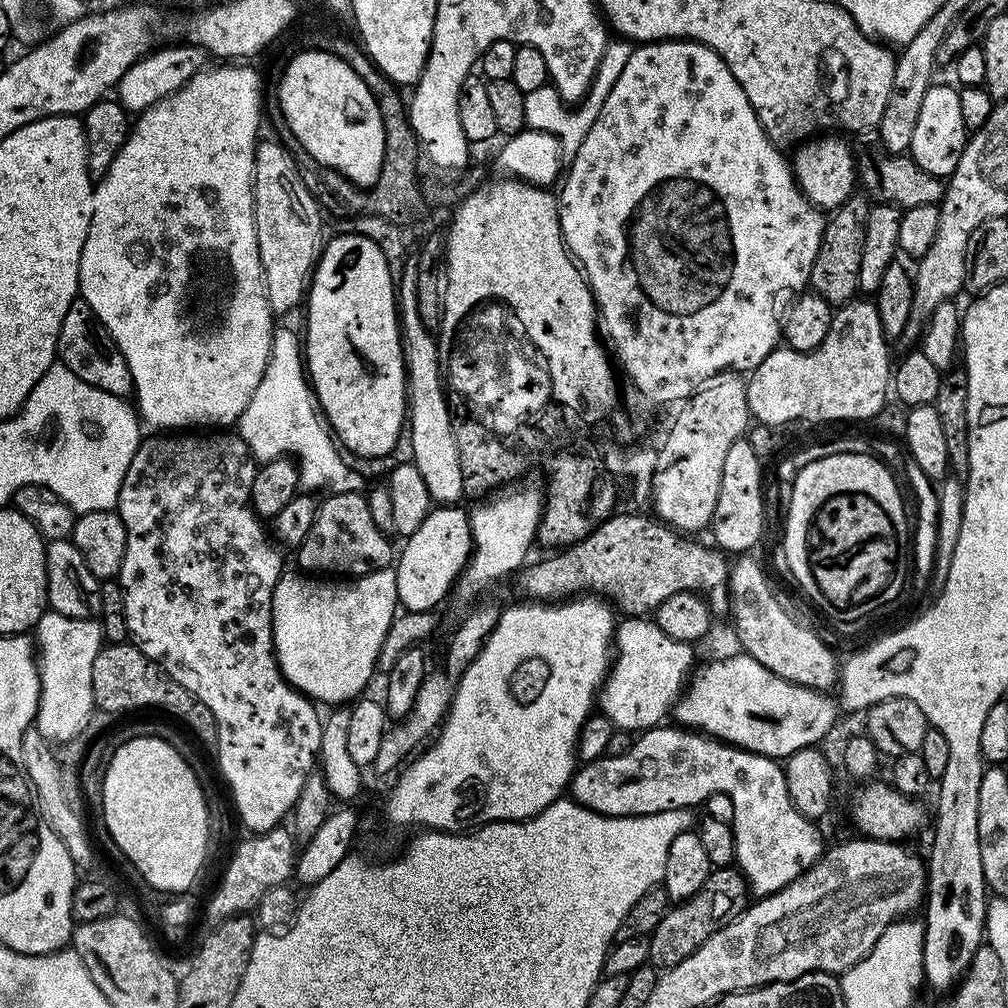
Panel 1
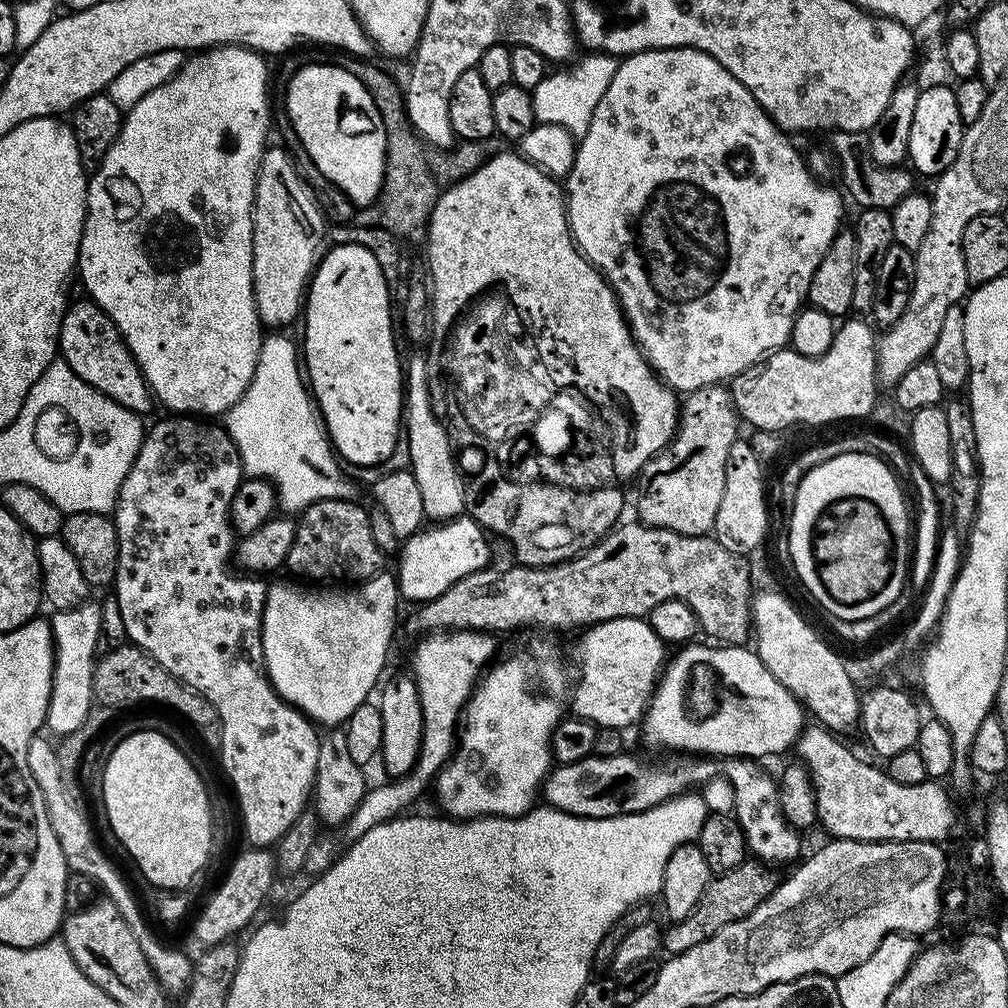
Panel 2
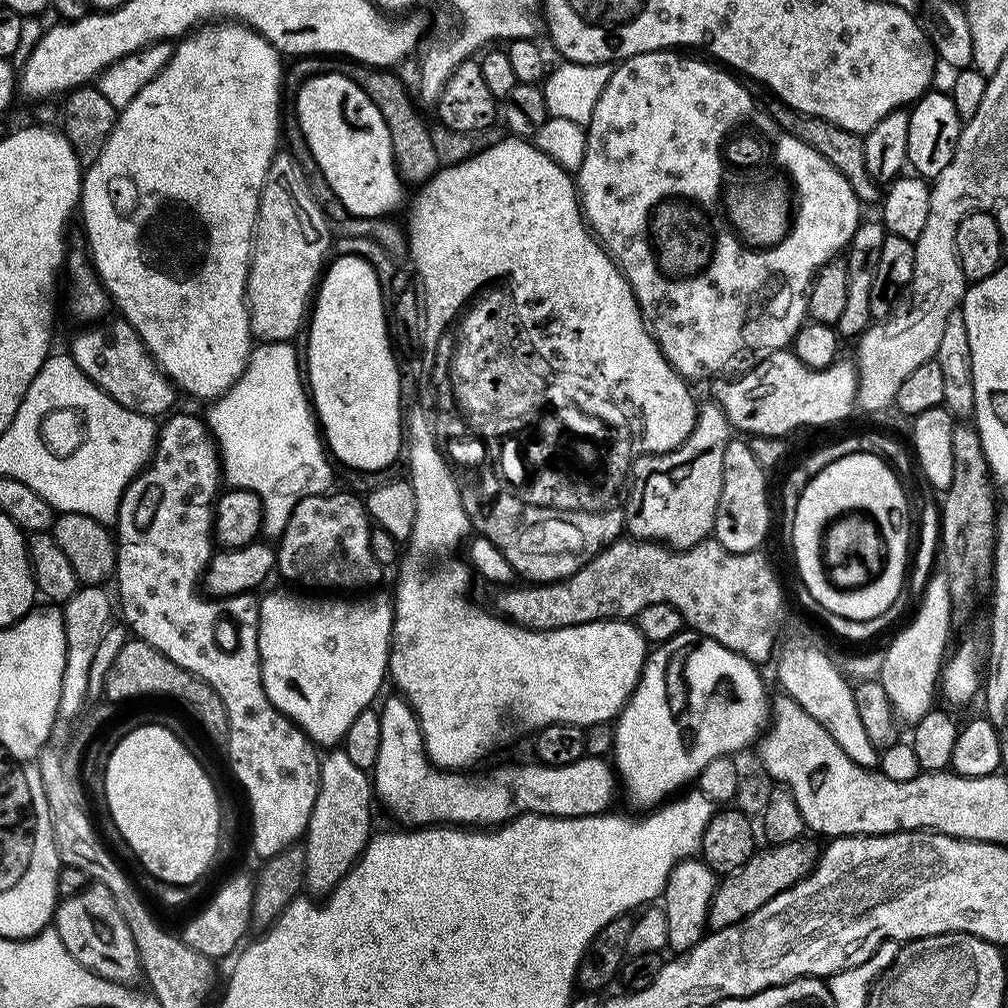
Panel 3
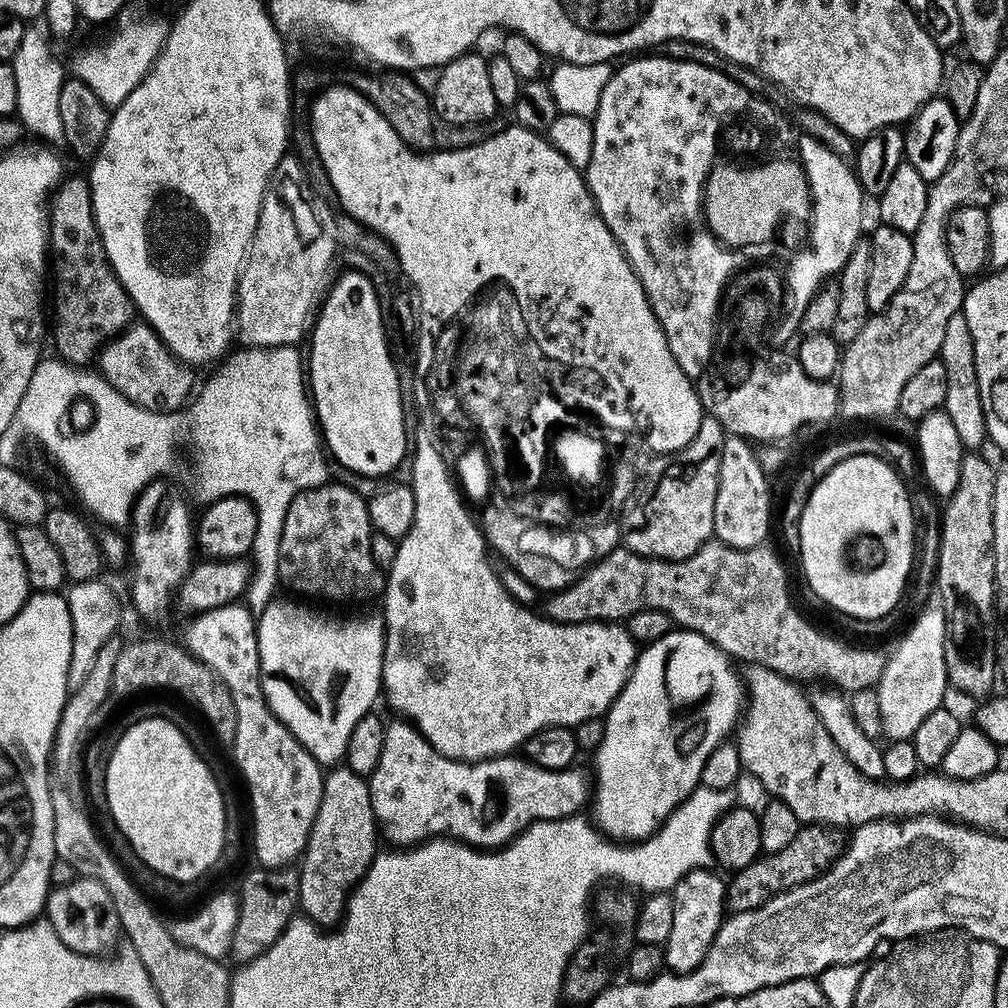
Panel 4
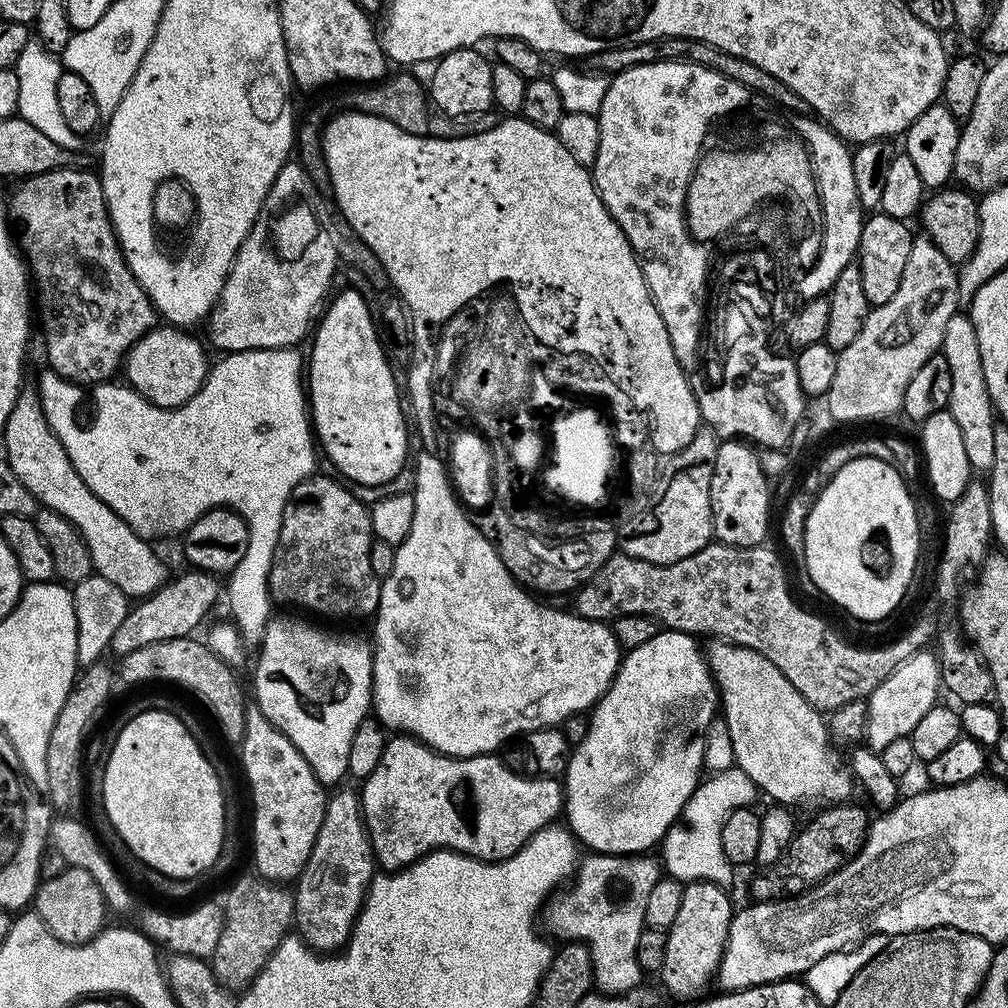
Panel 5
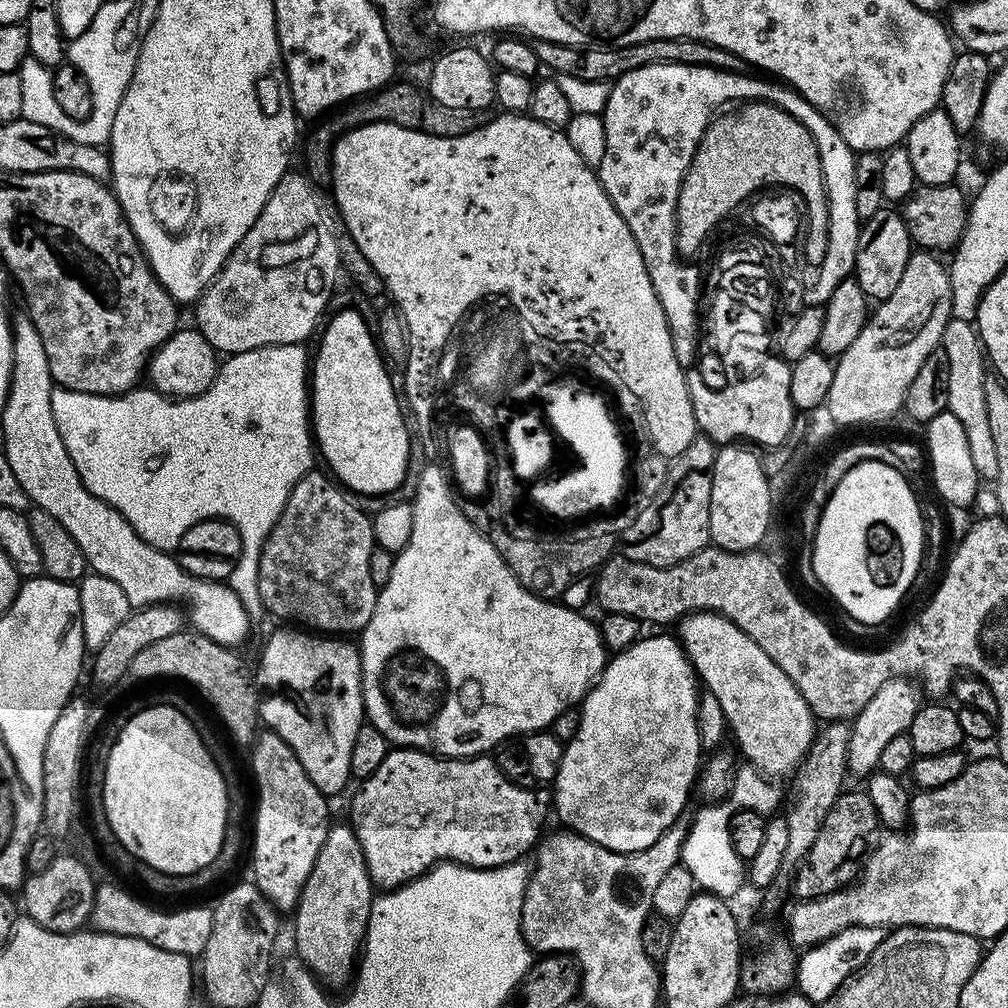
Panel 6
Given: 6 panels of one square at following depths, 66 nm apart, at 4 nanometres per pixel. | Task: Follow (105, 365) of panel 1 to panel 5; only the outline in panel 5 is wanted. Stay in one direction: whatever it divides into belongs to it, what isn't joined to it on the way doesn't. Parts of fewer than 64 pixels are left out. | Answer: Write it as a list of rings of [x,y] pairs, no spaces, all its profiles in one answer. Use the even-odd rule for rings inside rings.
[[[157,326],[146,333],[130,349],[122,365],[123,375],[128,375],[130,387],[159,408],[177,408],[190,402],[190,398],[202,390],[210,367],[210,359],[203,346],[192,334],[175,326]]]

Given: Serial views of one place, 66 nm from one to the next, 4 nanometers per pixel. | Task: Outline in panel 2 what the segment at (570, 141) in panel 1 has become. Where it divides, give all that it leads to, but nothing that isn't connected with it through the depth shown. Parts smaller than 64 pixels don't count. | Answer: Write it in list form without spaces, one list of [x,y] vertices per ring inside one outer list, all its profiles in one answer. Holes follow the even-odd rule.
[[[594,52],[568,70],[549,73],[531,91],[537,123],[560,125],[574,137],[584,136],[589,129],[594,110],[606,92],[618,64],[617,57]]]

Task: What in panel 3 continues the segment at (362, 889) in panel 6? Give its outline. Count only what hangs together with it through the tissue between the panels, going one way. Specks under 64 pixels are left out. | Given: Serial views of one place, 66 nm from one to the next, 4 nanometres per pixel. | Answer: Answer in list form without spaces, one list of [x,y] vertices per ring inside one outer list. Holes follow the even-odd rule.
[[[336,746],[325,751],[320,761],[320,777],[318,778],[318,798],[314,798],[314,806],[310,810],[308,830],[302,837],[304,849],[304,883],[313,897],[324,898],[333,892],[342,882],[344,875],[352,869],[364,853],[364,847],[373,835],[372,804],[374,805],[374,785],[365,769],[354,766],[350,757],[344,753],[343,747]]]

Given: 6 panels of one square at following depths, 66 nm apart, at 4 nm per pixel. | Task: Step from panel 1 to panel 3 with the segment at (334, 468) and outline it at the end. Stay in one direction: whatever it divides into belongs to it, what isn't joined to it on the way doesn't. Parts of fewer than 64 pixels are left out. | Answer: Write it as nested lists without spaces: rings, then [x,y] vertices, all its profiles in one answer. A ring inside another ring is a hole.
[[[288,342],[257,343],[248,356],[243,374],[223,396],[211,401],[209,408],[212,409],[206,415],[207,426],[220,449],[223,479],[231,487],[245,488],[258,494],[264,503],[262,532],[265,537],[272,536],[268,538],[279,538],[283,534],[294,506],[298,506],[303,496],[322,496],[333,487],[332,468],[328,465],[330,456],[318,431],[317,417],[310,407],[310,396],[302,379],[301,357],[300,360],[296,357],[292,346]]]

